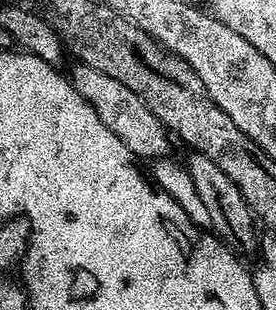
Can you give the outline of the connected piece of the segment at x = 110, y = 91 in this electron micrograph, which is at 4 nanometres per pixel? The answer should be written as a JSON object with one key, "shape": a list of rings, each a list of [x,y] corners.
{"shape":[[[81,63],[75,66],[75,69],[69,70],[68,73],[74,90],[94,108],[96,115],[100,115],[100,123],[104,123],[104,127],[108,127],[112,135],[120,138],[124,147],[128,147],[128,151],[133,153],[135,158],[157,159],[171,152],[172,134],[170,130],[160,123],[160,119],[156,119],[156,115],[152,115],[152,111],[146,106],[144,99],[136,95],[136,91],[128,91],[128,87],[120,83],[120,79],[112,79],[112,75],[104,75],[104,71],[96,71]]]}

